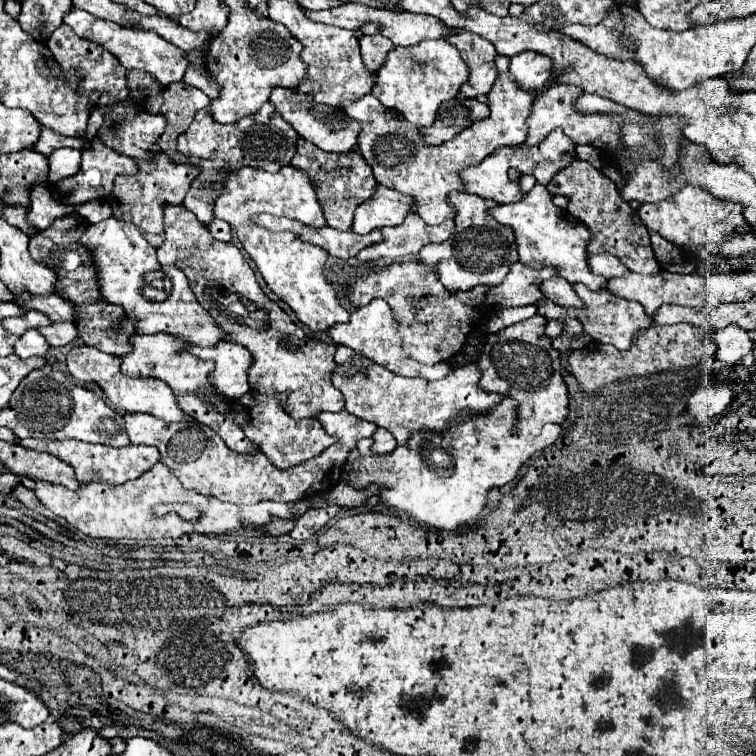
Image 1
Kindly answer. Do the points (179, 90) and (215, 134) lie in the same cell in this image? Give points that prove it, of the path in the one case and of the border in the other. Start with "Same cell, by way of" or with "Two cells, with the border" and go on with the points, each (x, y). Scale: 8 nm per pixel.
Two cells, with the border (185, 158), (177, 154), (178, 137), (190, 127), (190, 123), (194, 121), (194, 117), (200, 109), (209, 108)

